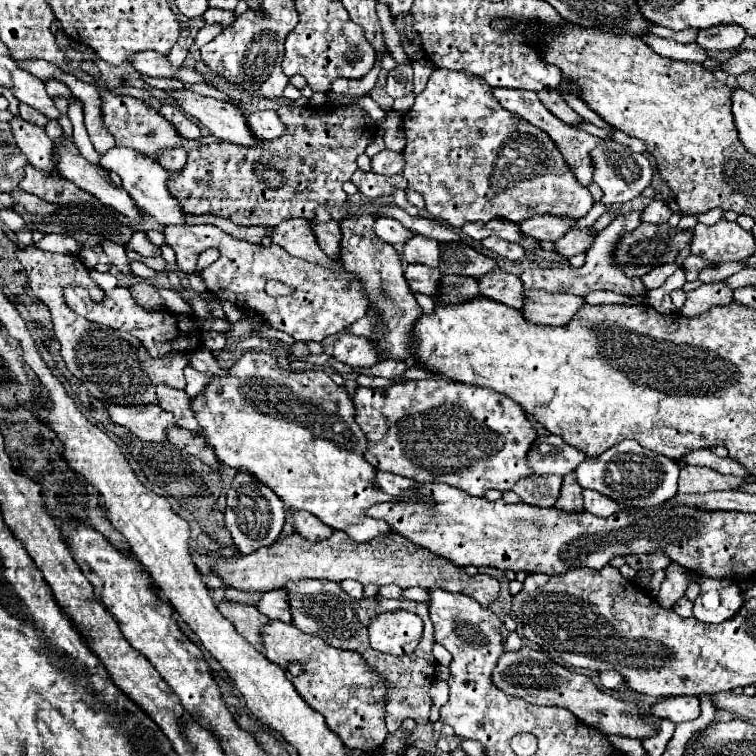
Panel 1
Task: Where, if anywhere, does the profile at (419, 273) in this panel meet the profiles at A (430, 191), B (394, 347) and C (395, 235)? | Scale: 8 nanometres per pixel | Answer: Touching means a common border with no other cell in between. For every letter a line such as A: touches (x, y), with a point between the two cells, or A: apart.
A: apart
B: touches (406, 280)
C: apart

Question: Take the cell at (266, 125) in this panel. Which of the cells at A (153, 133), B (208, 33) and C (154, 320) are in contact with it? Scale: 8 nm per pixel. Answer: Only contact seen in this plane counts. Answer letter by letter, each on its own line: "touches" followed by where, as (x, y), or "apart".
A: apart
B: apart
C: apart

